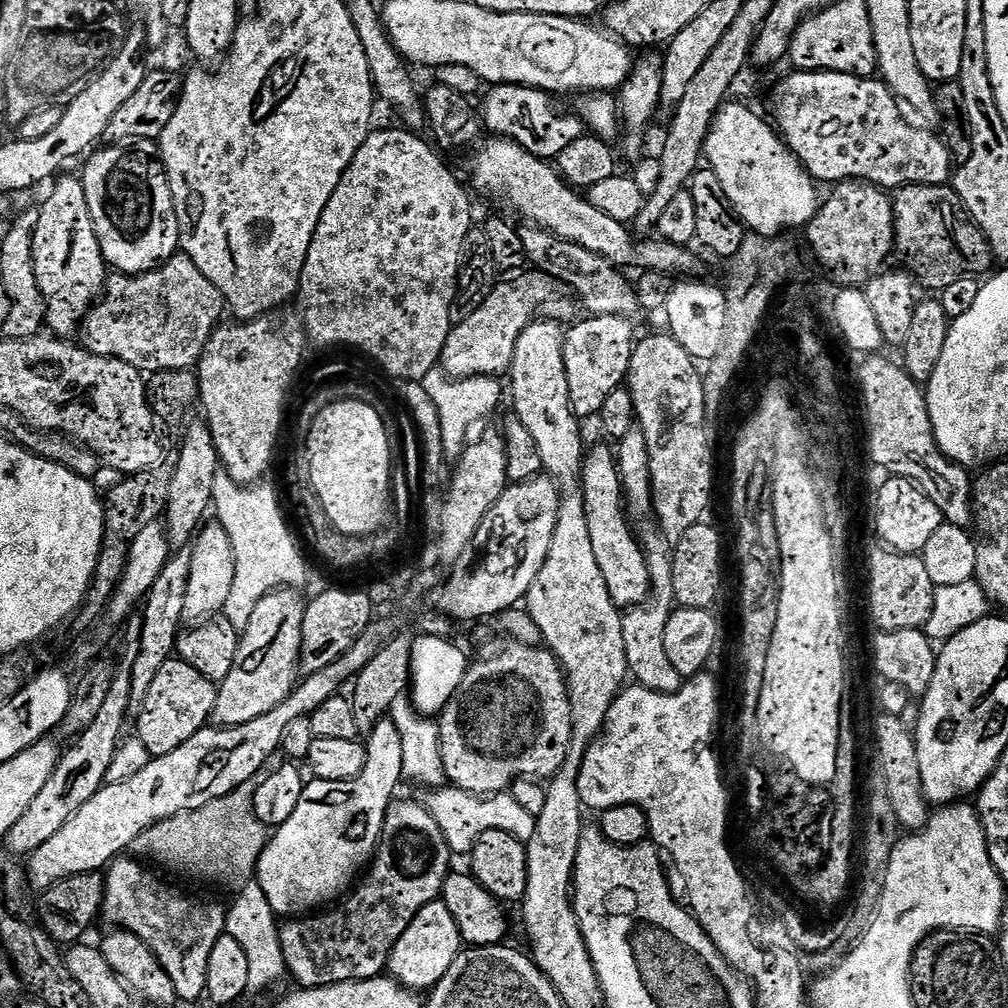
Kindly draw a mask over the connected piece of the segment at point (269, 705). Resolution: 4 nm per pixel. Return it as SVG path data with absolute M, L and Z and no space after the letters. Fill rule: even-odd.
M277 590L271 592L266 598L262 598L262 602L258 602L258 606L254 610L254 614L250 614L250 626L246 626L246 630L242 633L240 638L240 649L236 651L236 661L234 662L234 670L230 670L230 674L218 686L219 692L217 694L217 705L214 706L213 717L215 723L220 726L238 727L239 724L251 722L254 718L262 717L262 714L269 714L270 710L274 710L276 706L287 699L288 695L292 693L292 689L296 687L299 679L299 660L300 647L302 646L302 624L303 614L305 610L305 597L300 597L301 593L296 590Z

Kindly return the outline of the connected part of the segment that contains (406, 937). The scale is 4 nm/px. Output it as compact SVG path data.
M432 901L414 916L410 926L403 932L402 938L398 938L388 958L387 973L401 987L415 992L430 990L445 976L446 970L453 964L463 944L459 927L450 910L443 901Z

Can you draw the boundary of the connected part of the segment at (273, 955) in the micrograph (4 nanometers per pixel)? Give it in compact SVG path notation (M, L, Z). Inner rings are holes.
M252 879L249 884L242 886L236 893L236 901L226 908L226 935L234 938L238 946L242 946L250 969L248 992L264 992L271 984L285 979L284 955L280 942L280 924L276 920L276 912L272 909L273 897L257 880Z

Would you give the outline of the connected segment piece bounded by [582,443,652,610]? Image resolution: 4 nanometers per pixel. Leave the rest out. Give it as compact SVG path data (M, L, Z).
M607 443L600 444L597 448L589 447L584 458L582 469L582 491L584 494L584 513L586 514L586 526L590 526L590 543L594 546L594 559L598 561L598 567L602 570L602 578L606 581L606 590L610 590L610 598L621 610L636 608L644 603L652 594L650 582L650 570L646 566L644 550L639 539L632 537L632 528L624 517L626 513L626 501L624 489L620 486L620 472L617 468L617 457L613 449L607 448Z

